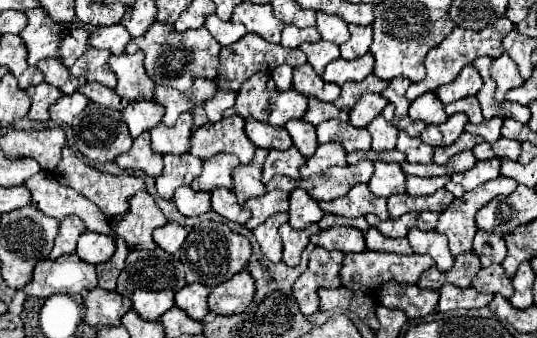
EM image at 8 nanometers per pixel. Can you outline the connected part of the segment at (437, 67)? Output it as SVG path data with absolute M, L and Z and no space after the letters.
M499 18L495 20L495 24L475 32L475 30L465 30L465 28L455 28L439 46L435 46L433 50L429 50L429 54L425 56L425 68L427 68L427 76L425 80L417 82L417 84L411 84L407 88L407 100L415 100L417 96L425 94L425 92L431 92L431 90L437 90L439 86L443 84L449 84L457 78L457 74L461 72L461 68L465 64L471 64L475 62L475 58L479 56L489 56L489 58L497 58L501 56L505 50L503 50L503 36L509 34L513 30L513 22L509 18Z

